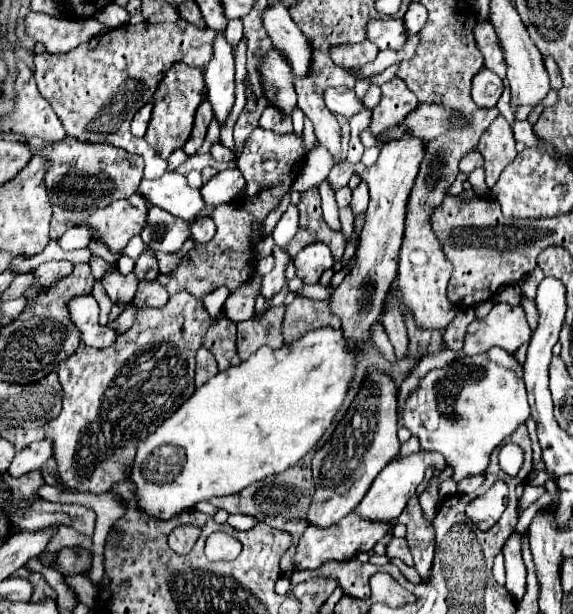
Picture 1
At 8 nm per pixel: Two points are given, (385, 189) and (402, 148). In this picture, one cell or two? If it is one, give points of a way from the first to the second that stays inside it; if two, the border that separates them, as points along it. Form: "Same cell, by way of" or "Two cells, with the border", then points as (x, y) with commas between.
Same cell, by way of (390, 162)

